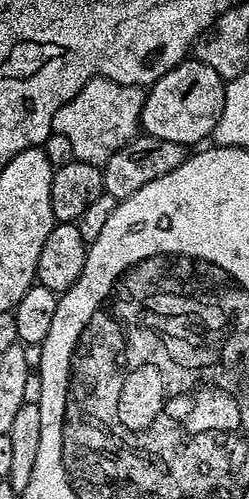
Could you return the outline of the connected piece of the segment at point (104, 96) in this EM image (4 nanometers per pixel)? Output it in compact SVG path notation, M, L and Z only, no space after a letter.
M108 77L88 81L70 103L58 107L52 120L52 132L66 135L75 160L104 166L122 147L135 141L141 132L140 116L144 106L145 90L138 85L123 85Z

